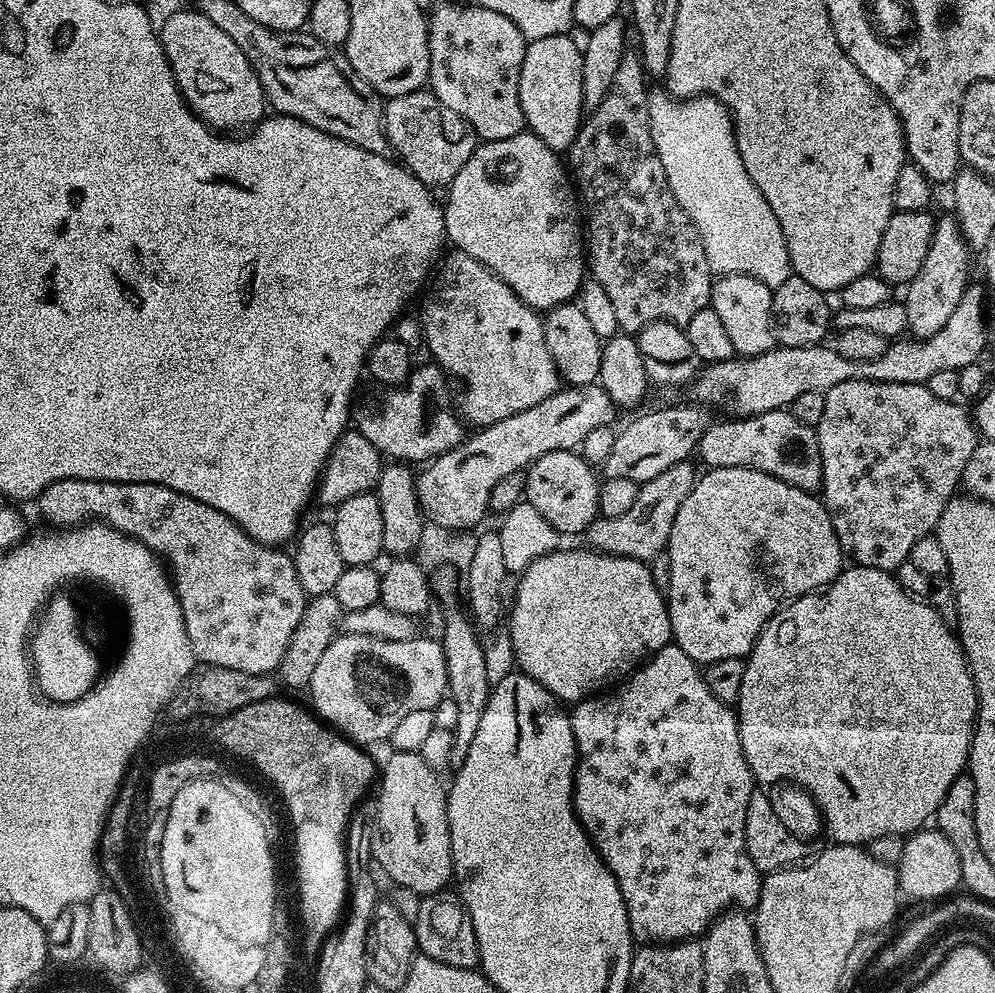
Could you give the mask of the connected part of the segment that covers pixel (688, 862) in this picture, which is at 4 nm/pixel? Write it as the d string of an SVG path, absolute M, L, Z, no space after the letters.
M669 642L664 648L653 652L620 686L616 696L593 694L587 700L571 705L568 721L576 743L576 773L572 776L572 809L576 811L576 817L584 825L588 839L592 841L592 847L596 849L600 859L618 882L618 890L622 890L633 941L641 945L678 944L682 940L703 937L709 926L733 905L740 910L755 909L760 897L762 874L756 869L754 862L750 862L750 854L744 845L746 806L750 802L750 794L754 791L752 772L742 754L735 711L729 705L716 700L714 694L710 694L710 688L706 686L696 661L689 658L675 642Z

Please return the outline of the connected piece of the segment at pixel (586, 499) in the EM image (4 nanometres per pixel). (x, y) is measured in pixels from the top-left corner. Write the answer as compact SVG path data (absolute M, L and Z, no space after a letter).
M554 450L533 460L524 472L524 500L531 511L536 512L558 534L568 536L587 533L588 528L600 516L598 494L601 481L596 480L593 465L579 451Z

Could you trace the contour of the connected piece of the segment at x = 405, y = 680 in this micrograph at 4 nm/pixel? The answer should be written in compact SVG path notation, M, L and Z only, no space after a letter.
M340 634L333 639L326 654L318 658L318 666L314 666L307 691L312 692L311 707L315 715L349 740L361 746L369 746L375 740L387 741L406 714L413 710L433 709L440 700L445 699L448 679L444 647L436 638L386 642L380 638L366 638L362 634Z

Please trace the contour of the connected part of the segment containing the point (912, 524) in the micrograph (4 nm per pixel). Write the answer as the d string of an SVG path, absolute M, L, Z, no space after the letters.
M847 380L838 382L829 392L824 393L826 410L822 410L822 422L815 425L818 438L818 450L822 458L822 478L819 491L822 493L824 509L830 514L830 522L834 526L834 534L840 543L840 550L853 565L861 568L877 568L883 572L895 573L896 567L907 561L910 549L918 538L933 535L938 518L942 518L942 510L957 495L960 475L970 462L970 454L974 454L978 443L978 433L969 409L964 407L960 412L936 412L928 410L928 395L920 394L920 384L906 382L874 382L873 380Z

